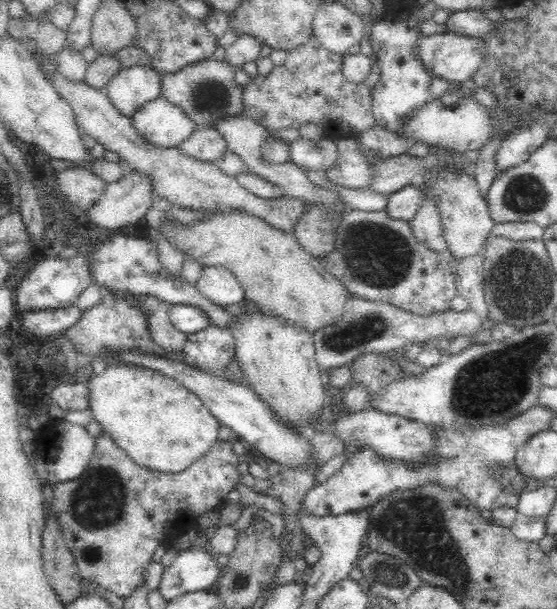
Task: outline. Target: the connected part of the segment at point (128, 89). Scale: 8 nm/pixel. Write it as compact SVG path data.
M151 65L121 68L105 85L111 104L127 118L162 94L162 78Z

